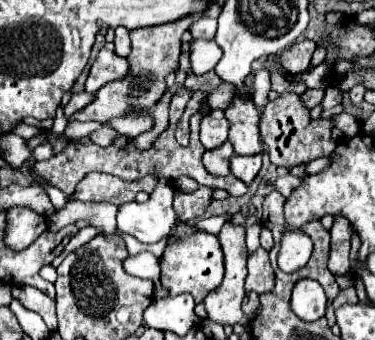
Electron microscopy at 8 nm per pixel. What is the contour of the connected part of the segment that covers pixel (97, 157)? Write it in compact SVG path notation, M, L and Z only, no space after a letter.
M180 85L180 87L176 89L176 93L174 93L172 99L170 99L170 121L168 121L168 127L158 135L158 139L152 143L150 149L140 151L140 149L136 147L136 141L130 139L130 137L126 137L126 135L118 135L108 147L100 147L100 145L96 145L96 143L92 143L90 137L72 139L72 141L68 141L66 149L62 149L62 151L60 151L58 155L54 155L52 159L36 163L36 165L34 165L34 173L36 173L40 179L44 179L46 183L56 185L58 189L62 189L66 195L74 193L78 181L84 179L84 175L88 175L90 171L110 173L110 175L116 175L116 177L120 177L120 179L124 179L124 181L136 181L136 179L144 177L146 173L156 173L158 177L172 179L172 181L178 179L178 177L182 177L182 175L188 175L188 177L196 179L200 185L210 185L210 187L214 187L214 189L226 189L226 191L228 191L230 195L234 195L234 197L244 195L244 193L248 191L248 187L246 187L244 181L240 181L240 179L234 177L234 175L228 175L228 177L212 175L212 173L208 173L206 167L202 165L202 153L204 153L206 149L204 149L204 145L200 143L198 133L200 133L202 117L204 117L204 113L206 113L204 109L198 111L190 118L190 147L178 145L178 141L176 141L176 137L174 137L176 123L178 123L180 115L184 113L184 107L186 107L186 103L190 101L192 95L194 95L194 91L186 89L184 85Z

